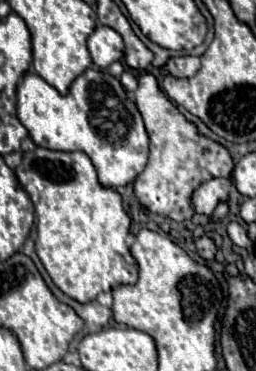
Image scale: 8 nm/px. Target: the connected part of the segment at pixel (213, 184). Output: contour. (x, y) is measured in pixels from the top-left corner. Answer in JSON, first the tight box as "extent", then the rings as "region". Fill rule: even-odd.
{"extent":[190,179,231,215],"region":[[[212,179],[208,183],[202,183],[198,189],[194,189],[194,195],[190,197],[190,205],[194,207],[194,213],[212,215],[218,201],[229,199],[231,181],[228,179]]]}

